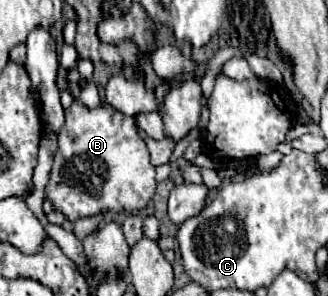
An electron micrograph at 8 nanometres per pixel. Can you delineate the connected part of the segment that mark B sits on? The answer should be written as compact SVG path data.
M74 101L66 109L66 123L56 133L58 151L54 155L50 181L44 189L44 199L48 199L54 211L60 211L68 221L78 221L84 217L94 217L100 213L136 213L142 211L156 193L156 167L150 163L148 147L138 133L136 121L130 115L120 113L112 105L104 103L96 109L86 107L82 101Z

